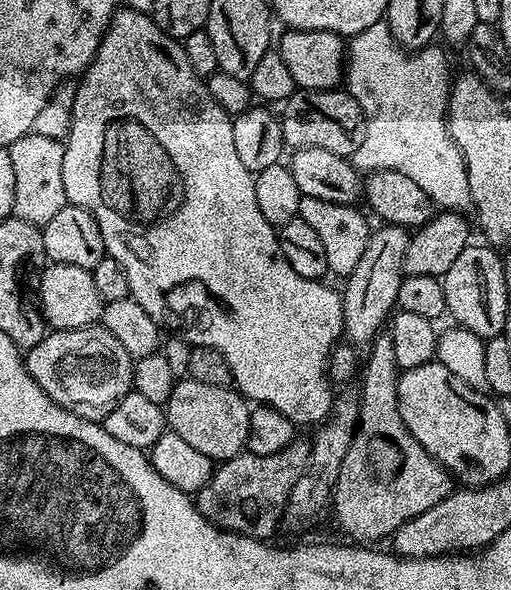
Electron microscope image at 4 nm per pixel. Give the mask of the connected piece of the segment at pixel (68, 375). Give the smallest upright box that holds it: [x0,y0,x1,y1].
[25,325,133,421]

